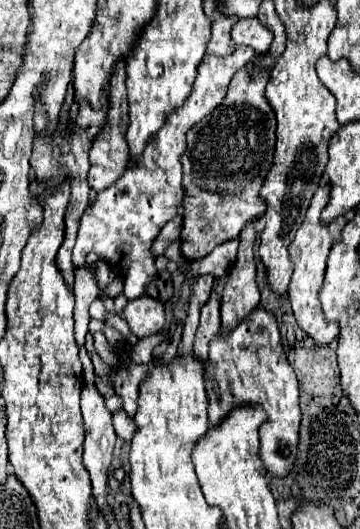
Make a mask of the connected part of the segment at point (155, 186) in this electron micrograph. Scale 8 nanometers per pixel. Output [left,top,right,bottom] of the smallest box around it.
[72,45,254,299]

